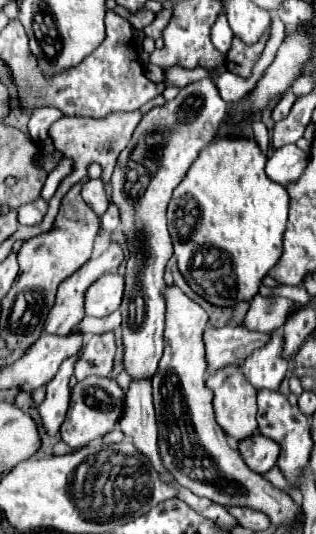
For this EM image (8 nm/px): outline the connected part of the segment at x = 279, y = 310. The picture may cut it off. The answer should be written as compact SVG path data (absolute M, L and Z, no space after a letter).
M257 294L243 318L243 326L247 330L269 334L287 322L291 310L295 310L295 302L287 298L265 298Z

